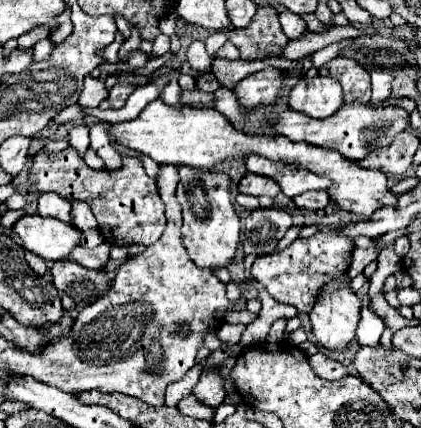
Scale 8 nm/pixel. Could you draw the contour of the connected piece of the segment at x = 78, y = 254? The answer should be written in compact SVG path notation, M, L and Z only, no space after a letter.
M103 242L101 246L97 246L93 250L89 250L85 246L77 246L63 260L75 260L77 264L81 264L85 268L101 268L109 260L109 252L111 252L111 246L107 242Z

